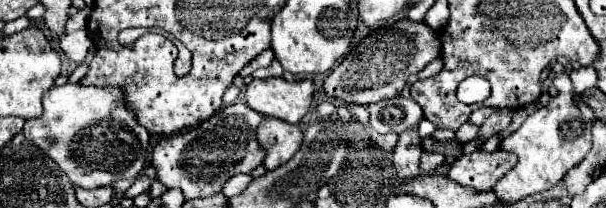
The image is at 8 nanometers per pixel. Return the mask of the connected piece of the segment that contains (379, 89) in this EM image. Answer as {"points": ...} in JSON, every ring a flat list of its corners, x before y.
{"points":[[402,18,370,32,344,58,344,62,326,76,324,90,328,96,334,96,346,104,372,104,388,98,400,98,408,86,408,80,418,76,440,54,440,30,430,28,426,22,412,22]]}

